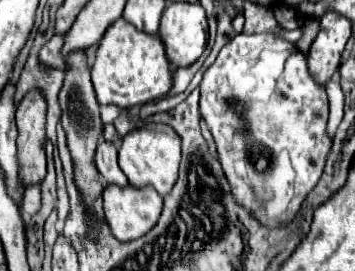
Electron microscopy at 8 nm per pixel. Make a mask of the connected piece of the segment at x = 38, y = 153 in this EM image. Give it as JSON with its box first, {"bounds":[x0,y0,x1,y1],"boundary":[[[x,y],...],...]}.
{"bounds":[16,89,46,185],"boundary":[[[30,89],[16,109],[18,163],[24,185],[42,183],[46,177],[46,99],[40,89]]]}

